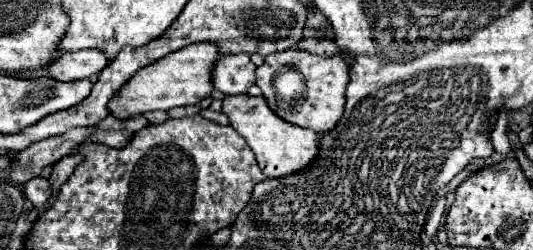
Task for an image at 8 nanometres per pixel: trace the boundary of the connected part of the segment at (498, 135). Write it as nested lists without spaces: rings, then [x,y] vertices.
[[[504,111],[500,112],[496,126],[491,134],[494,150],[502,152],[502,154],[506,154],[506,152],[511,150],[511,145],[506,135],[506,126],[508,124],[508,120],[508,114],[506,114]]]

